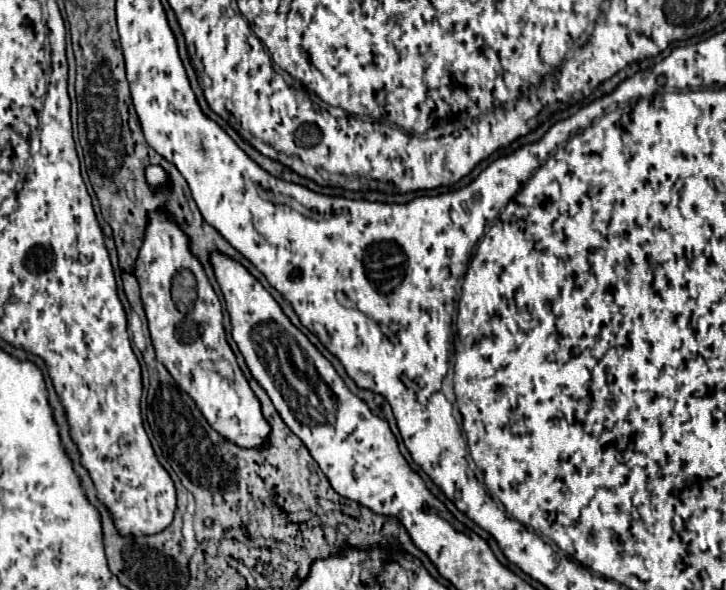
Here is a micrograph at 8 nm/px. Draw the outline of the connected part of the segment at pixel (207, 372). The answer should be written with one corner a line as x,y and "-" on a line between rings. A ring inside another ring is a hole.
161,211
151,215
145,231
145,241
135,261
135,276
139,280
140,295
151,341
157,353
157,361
165,365
171,377
181,389
195,401
207,423
229,443
245,449
265,447
269,441
271,425
261,413
261,403
251,391
245,375
241,373
237,359
227,343
223,329
223,313
219,297
215,295
203,267
189,251
189,239
169,221
-
189,269
197,279
197,301
189,315
177,311
171,301
171,279
175,271

